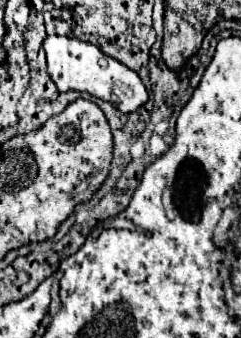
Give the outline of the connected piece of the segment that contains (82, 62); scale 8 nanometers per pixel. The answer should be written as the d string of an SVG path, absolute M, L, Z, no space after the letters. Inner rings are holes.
M48 36L44 40L44 50L48 58L48 74L58 90L78 90L98 96L106 102L112 102L122 114L130 114L148 102L148 92L140 80L140 76L118 60L102 54L98 46L82 42L78 38L66 36Z

